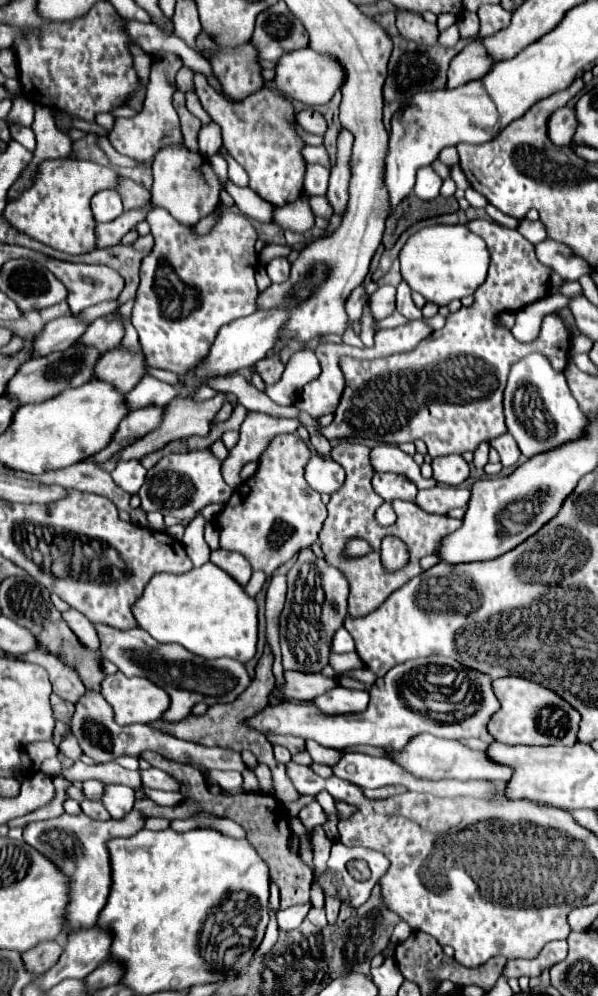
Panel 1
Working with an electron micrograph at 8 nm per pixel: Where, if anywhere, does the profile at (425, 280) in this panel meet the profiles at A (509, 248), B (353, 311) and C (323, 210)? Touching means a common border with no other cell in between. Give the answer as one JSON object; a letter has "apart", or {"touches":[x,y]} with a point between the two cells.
{"A":{"touches":[487,251]},"B":"apart","C":"apart"}

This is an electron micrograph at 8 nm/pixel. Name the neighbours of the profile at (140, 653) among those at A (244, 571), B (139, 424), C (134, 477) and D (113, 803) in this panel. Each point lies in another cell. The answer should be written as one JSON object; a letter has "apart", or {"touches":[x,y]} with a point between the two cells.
{"A":"apart","B":"apart","C":"apart","D":"apart"}

